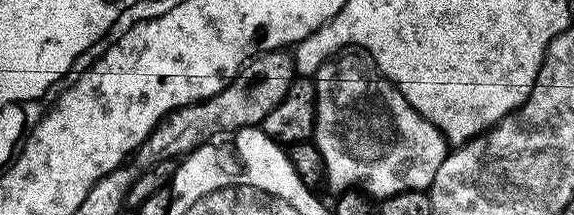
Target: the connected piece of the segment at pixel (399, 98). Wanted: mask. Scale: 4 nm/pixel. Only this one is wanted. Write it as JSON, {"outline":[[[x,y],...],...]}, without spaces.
{"outline":[[[352,50],[345,51],[343,54],[337,54],[331,60],[325,60],[324,65],[316,71],[314,79],[316,81],[316,130],[314,133],[314,143],[316,143],[318,150],[322,154],[327,187],[332,187],[336,194],[356,189],[372,198],[393,196],[399,192],[418,192],[431,189],[434,182],[434,174],[438,174],[438,166],[442,166],[444,157],[450,151],[450,145],[445,140],[444,133],[436,129],[429,120],[423,120],[408,105],[402,93],[378,71],[376,65],[372,63],[367,55],[357,54]]]}

